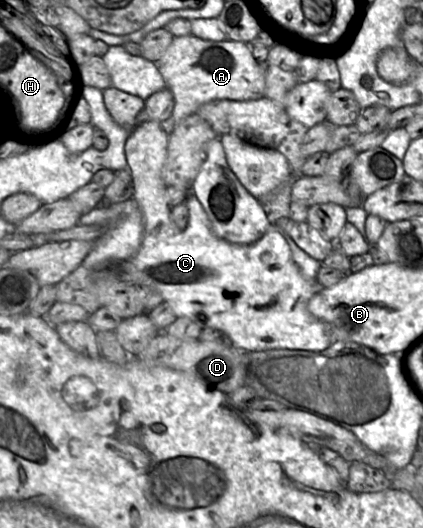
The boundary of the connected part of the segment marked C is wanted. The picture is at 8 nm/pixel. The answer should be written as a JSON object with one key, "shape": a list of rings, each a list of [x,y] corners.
{"shape":[[[148,120],[139,126],[136,126],[125,143],[125,155],[128,167],[131,171],[134,194],[133,198],[137,201],[143,215],[144,237],[138,252],[129,260],[123,261],[122,271],[119,273],[119,278],[123,281],[134,282],[155,289],[162,296],[163,301],[166,301],[173,309],[177,318],[188,317],[193,321],[205,327],[212,327],[224,331],[231,339],[233,346],[246,351],[263,351],[269,349],[293,349],[307,351],[322,351],[329,347],[333,341],[330,336],[330,325],[325,323],[308,310],[308,301],[321,288],[316,279],[306,277],[297,264],[294,262],[290,247],[282,235],[281,230],[271,224],[268,231],[256,242],[252,244],[236,244],[228,242],[216,236],[212,230],[211,222],[203,209],[198,198],[189,192],[185,201],[189,209],[188,225],[184,230],[179,229],[170,219],[171,208],[166,200],[166,184],[163,179],[163,168],[167,158],[168,133],[164,130],[163,124],[155,120]]]}

